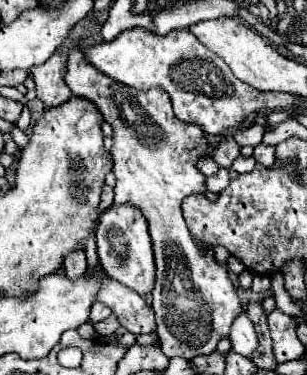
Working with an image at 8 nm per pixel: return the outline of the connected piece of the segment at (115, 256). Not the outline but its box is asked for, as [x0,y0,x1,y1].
[96,205,156,297]

